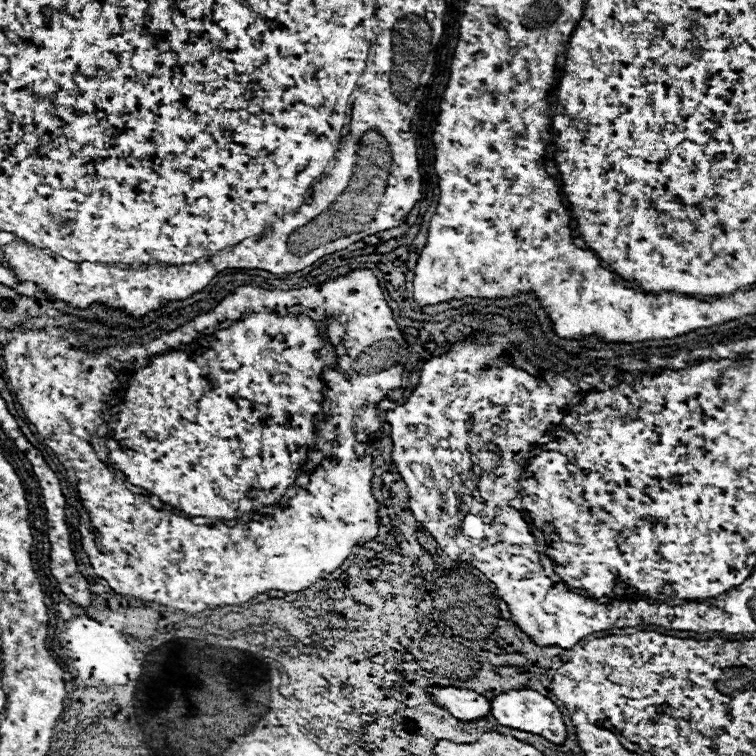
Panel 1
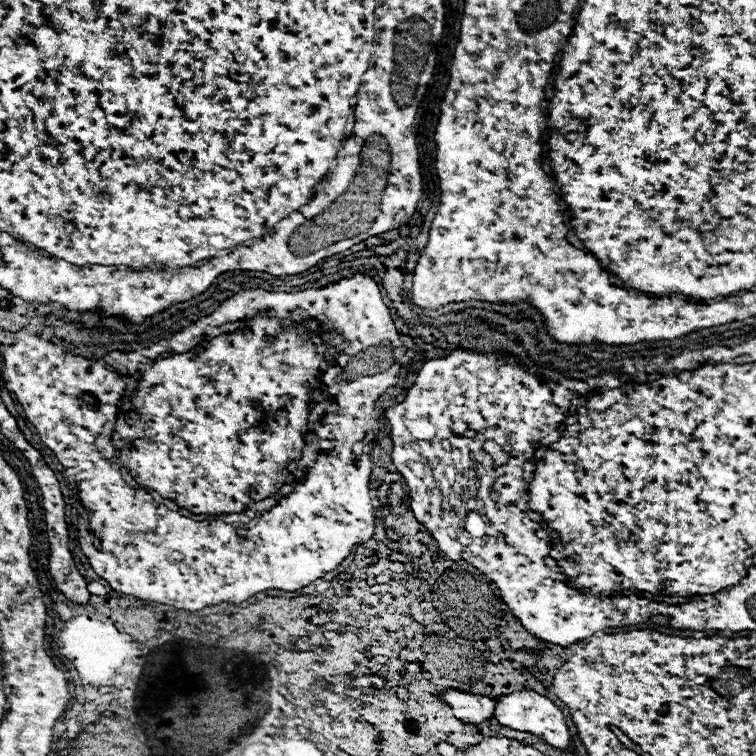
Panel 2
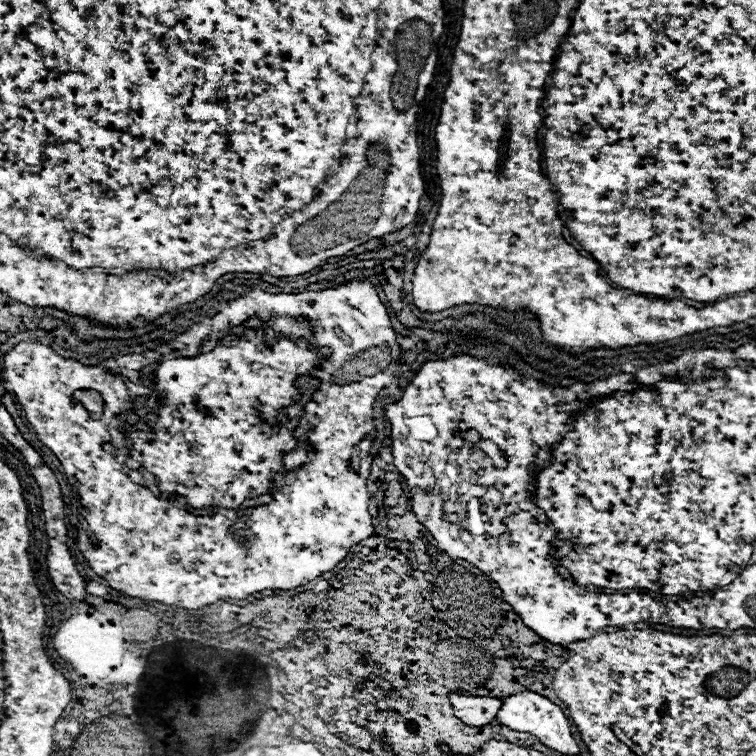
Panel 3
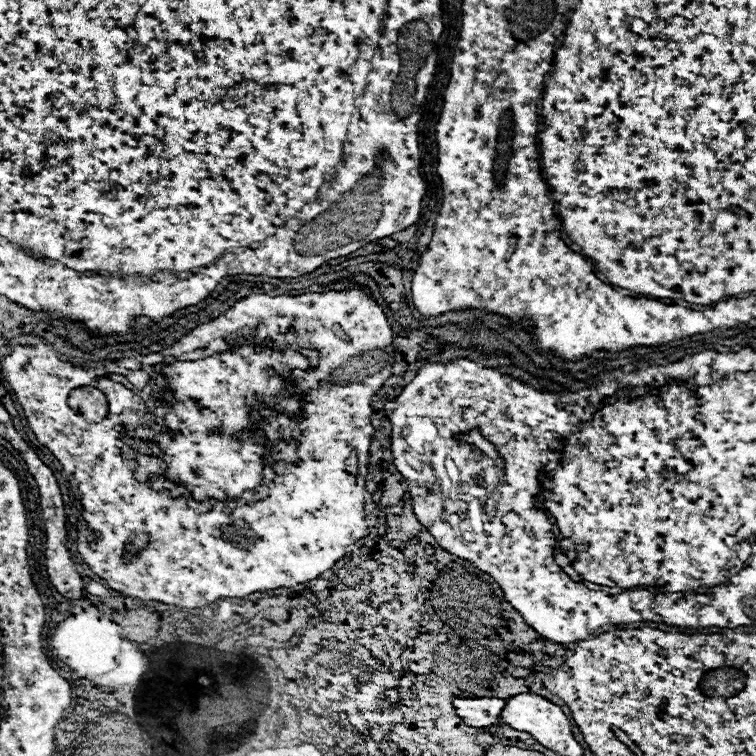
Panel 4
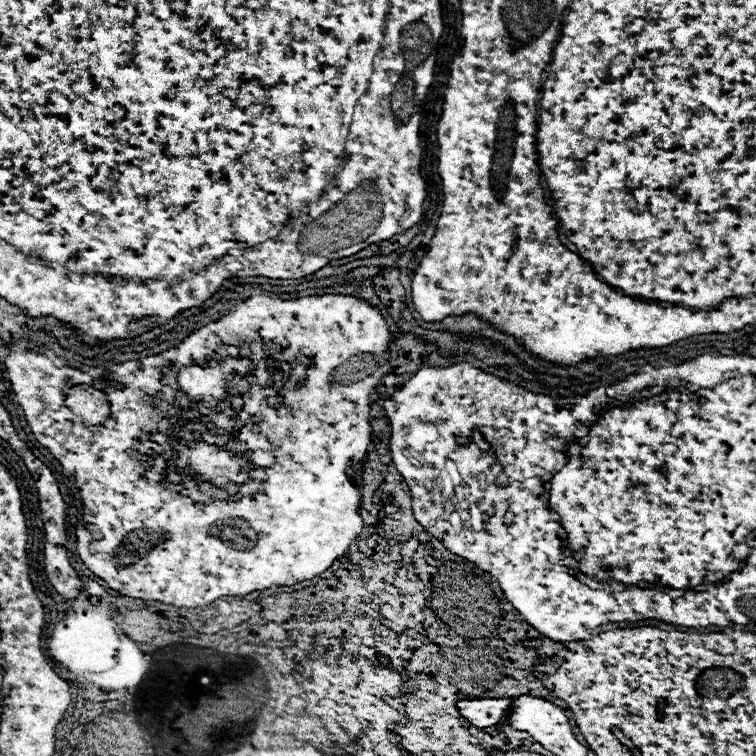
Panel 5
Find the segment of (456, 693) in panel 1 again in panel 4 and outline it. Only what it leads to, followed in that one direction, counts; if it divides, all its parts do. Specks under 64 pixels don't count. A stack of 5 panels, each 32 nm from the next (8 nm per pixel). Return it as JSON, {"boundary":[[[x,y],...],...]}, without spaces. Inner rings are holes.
{"boundary":[[[454,698],[456,714],[468,724],[476,728],[492,726],[500,720],[500,712],[504,710],[504,698]]]}

